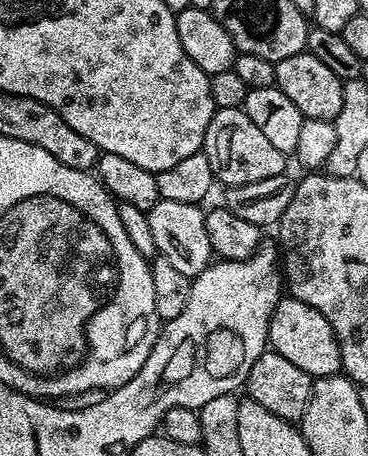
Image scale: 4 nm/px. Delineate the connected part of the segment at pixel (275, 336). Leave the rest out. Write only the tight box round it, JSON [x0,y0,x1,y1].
[267,296,342,378]

